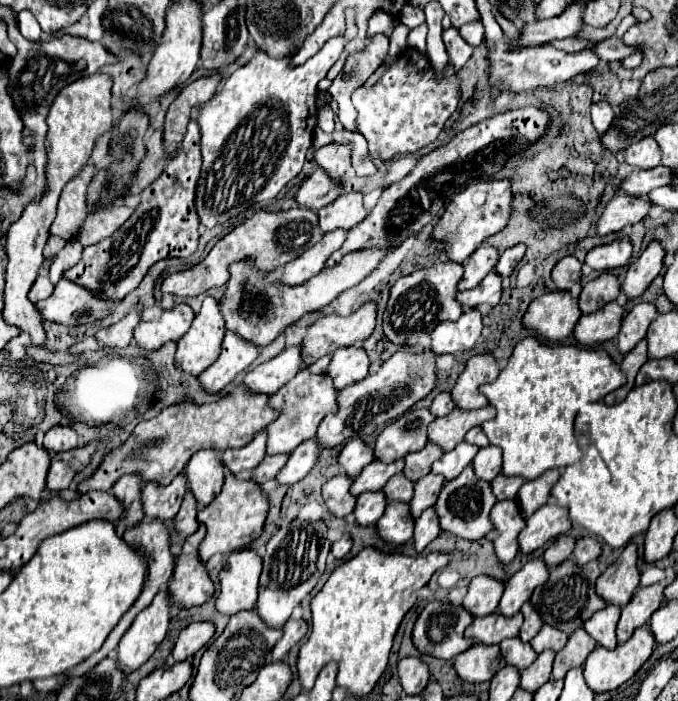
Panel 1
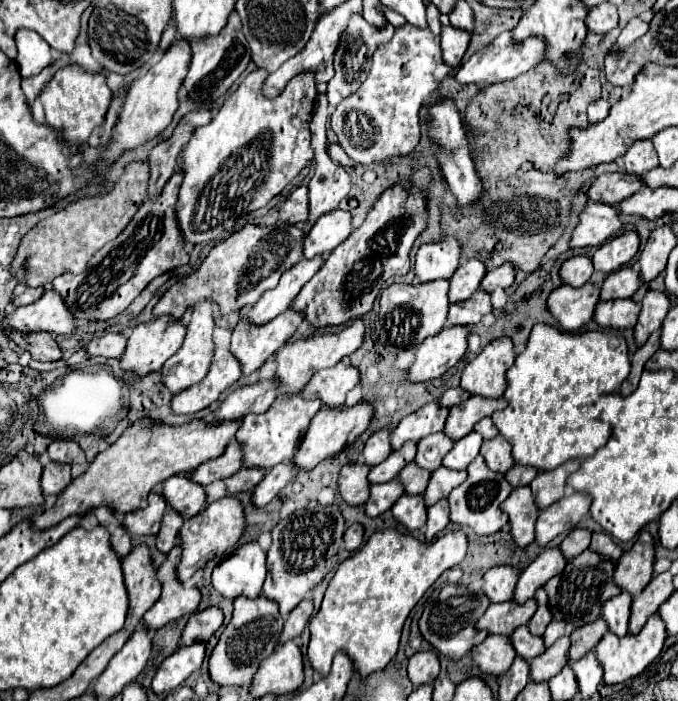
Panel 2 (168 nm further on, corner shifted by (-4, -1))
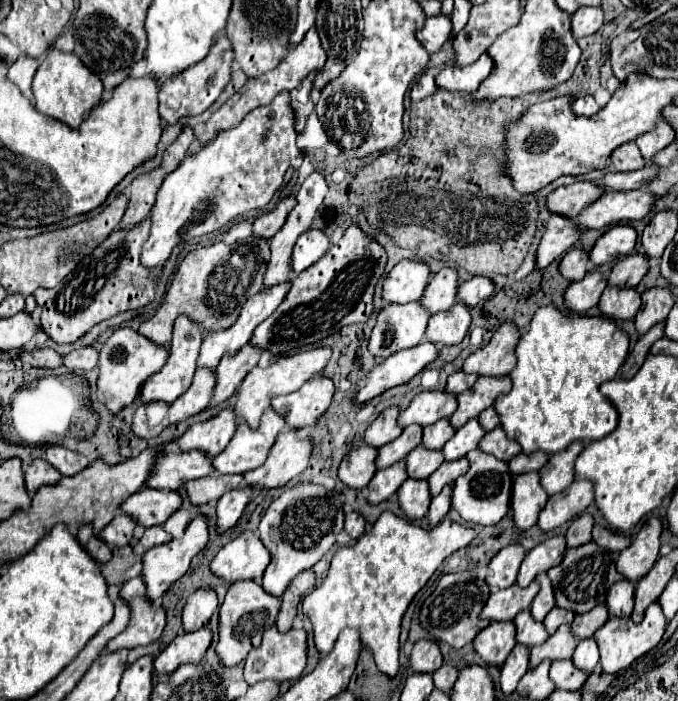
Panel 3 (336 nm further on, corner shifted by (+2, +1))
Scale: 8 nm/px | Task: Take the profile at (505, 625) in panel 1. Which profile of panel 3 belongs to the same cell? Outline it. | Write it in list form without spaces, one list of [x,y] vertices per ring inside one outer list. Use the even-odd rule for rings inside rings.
[[[533,581],[525,589],[519,587],[519,585],[511,585],[507,589],[491,593],[489,601],[485,603],[485,607],[481,611],[481,619],[509,621],[509,619],[513,619],[513,615],[517,615],[519,611],[523,611],[531,605],[537,591],[539,591],[539,583]]]

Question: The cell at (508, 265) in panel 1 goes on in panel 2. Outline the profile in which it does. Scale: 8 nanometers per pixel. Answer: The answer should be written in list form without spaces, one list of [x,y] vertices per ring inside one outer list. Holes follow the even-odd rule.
[[[503,263],[491,271],[487,271],[487,275],[481,281],[481,289],[489,289],[489,293],[493,293],[495,287],[503,287],[507,289],[515,279],[515,265],[513,263]]]

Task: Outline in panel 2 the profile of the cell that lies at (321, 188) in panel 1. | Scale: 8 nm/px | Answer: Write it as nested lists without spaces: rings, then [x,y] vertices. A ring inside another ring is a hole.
[[[307,185],[297,187],[281,207],[281,221],[299,223],[309,219],[309,189]]]

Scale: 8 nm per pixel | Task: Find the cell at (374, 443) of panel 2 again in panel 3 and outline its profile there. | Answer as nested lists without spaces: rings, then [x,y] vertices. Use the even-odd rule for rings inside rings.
[[[391,405],[387,409],[383,409],[377,419],[367,427],[367,433],[365,433],[365,441],[373,447],[383,447],[385,443],[397,439],[401,435],[401,425],[397,423],[397,417],[399,417],[399,407]]]

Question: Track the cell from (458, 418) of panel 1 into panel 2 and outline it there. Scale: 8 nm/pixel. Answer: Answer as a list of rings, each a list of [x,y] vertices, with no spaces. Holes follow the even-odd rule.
[[[469,397],[467,401],[463,401],[463,405],[455,405],[455,409],[449,411],[443,433],[449,439],[459,441],[461,437],[465,437],[473,431],[477,421],[481,421],[483,417],[493,415],[495,411],[501,411],[505,405],[507,405],[507,401],[503,397],[499,397],[499,399]]]

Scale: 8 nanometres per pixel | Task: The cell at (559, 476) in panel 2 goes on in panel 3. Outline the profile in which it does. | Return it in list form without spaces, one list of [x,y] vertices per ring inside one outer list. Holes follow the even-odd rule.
[[[571,443],[565,451],[549,457],[549,463],[539,471],[541,485],[549,495],[555,495],[575,481],[575,459],[585,449],[585,443]]]

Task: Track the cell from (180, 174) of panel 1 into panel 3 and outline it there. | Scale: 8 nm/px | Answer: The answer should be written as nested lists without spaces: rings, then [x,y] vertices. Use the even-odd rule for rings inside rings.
[[[149,221],[131,231],[115,231],[89,257],[85,257],[55,289],[37,289],[35,301],[41,307],[39,327],[55,343],[75,343],[97,323],[125,311],[141,309],[155,299],[155,287],[161,269],[145,269],[139,263],[141,243],[149,235]]]

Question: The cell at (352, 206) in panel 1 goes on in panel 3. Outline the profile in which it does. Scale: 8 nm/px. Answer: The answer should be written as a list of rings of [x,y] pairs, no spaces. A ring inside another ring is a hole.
[[[305,231],[293,247],[291,271],[293,273],[305,271],[315,261],[319,261],[327,253],[327,249],[329,249],[329,239],[323,231]]]

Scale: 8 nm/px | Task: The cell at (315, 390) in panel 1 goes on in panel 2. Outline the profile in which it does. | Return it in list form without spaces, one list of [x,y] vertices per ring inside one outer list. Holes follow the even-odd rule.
[[[279,393],[277,401],[265,411],[265,413],[251,413],[243,419],[239,431],[237,431],[237,441],[243,443],[245,451],[245,467],[263,467],[271,469],[273,465],[279,465],[283,461],[291,461],[291,457],[297,453],[299,443],[315,417],[315,413],[323,407],[319,399],[305,399],[303,393],[287,395]]]

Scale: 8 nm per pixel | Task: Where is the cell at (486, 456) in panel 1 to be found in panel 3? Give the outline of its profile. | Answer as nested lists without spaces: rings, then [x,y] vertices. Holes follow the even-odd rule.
[[[495,427],[493,431],[487,431],[479,443],[479,449],[495,455],[501,461],[509,461],[511,457],[521,453],[521,445],[517,445],[513,439],[507,439],[503,427]]]

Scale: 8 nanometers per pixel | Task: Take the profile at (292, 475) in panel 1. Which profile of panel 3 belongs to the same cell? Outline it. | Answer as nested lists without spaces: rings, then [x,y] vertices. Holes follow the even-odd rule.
[[[243,485],[243,487],[235,489],[235,491],[225,493],[225,495],[217,501],[217,507],[215,507],[215,511],[217,511],[217,515],[215,515],[215,531],[217,531],[219,535],[225,533],[227,529],[231,529],[231,527],[237,523],[237,519],[241,517],[245,505],[249,503],[249,497],[251,497],[253,491],[255,491],[255,489]]]

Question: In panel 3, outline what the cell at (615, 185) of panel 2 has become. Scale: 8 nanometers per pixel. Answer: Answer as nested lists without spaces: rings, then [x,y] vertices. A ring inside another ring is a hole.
[[[577,181],[567,187],[557,187],[553,193],[549,193],[545,199],[545,207],[551,215],[561,215],[563,211],[565,217],[575,219],[577,211],[581,211],[585,203],[593,203],[597,195],[601,195],[601,187],[593,187],[591,181]]]

